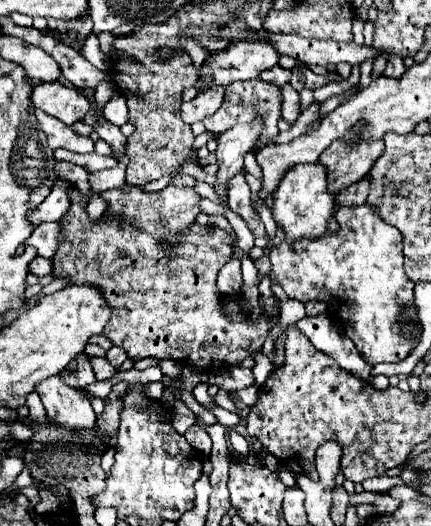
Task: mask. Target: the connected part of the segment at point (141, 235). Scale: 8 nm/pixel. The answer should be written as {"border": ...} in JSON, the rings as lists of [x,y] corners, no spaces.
{"border":[[[70,186],[68,198],[72,204],[60,220],[60,242],[52,256],[52,274],[54,278],[62,278],[66,284],[88,284],[102,292],[106,304],[112,308],[112,316],[102,334],[112,340],[114,346],[124,348],[130,360],[170,358],[182,364],[194,364],[202,370],[220,370],[228,366],[240,366],[244,358],[262,350],[262,344],[268,336],[266,314],[262,314],[258,322],[230,322],[224,314],[224,296],[216,286],[218,270],[232,260],[234,236],[230,232],[216,226],[208,230],[206,226],[194,222],[178,238],[180,244],[176,244],[172,250],[164,250],[162,240],[116,218],[108,220],[102,216],[92,222],[86,212],[88,198],[82,196],[76,186]]]}

